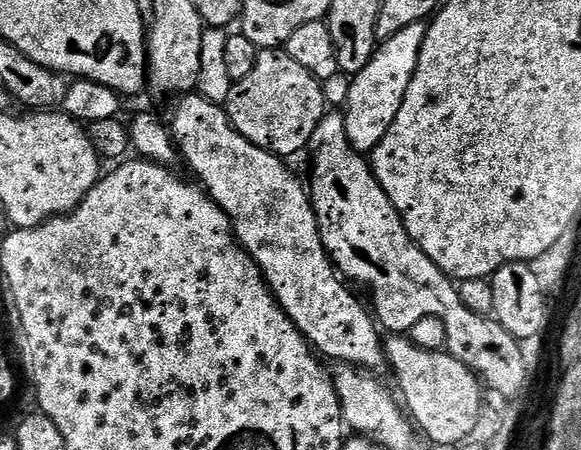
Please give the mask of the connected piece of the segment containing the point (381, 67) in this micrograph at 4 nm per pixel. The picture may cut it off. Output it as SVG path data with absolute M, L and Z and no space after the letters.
M428 21L410 23L410 27L402 27L394 35L383 38L377 44L376 53L358 71L349 83L349 95L342 104L346 135L357 151L365 155L386 139L386 131L398 119L398 111L402 111L402 99L406 99L406 91L410 87L410 79L414 79L414 71L418 71L418 55L422 51L422 43L426 39Z

